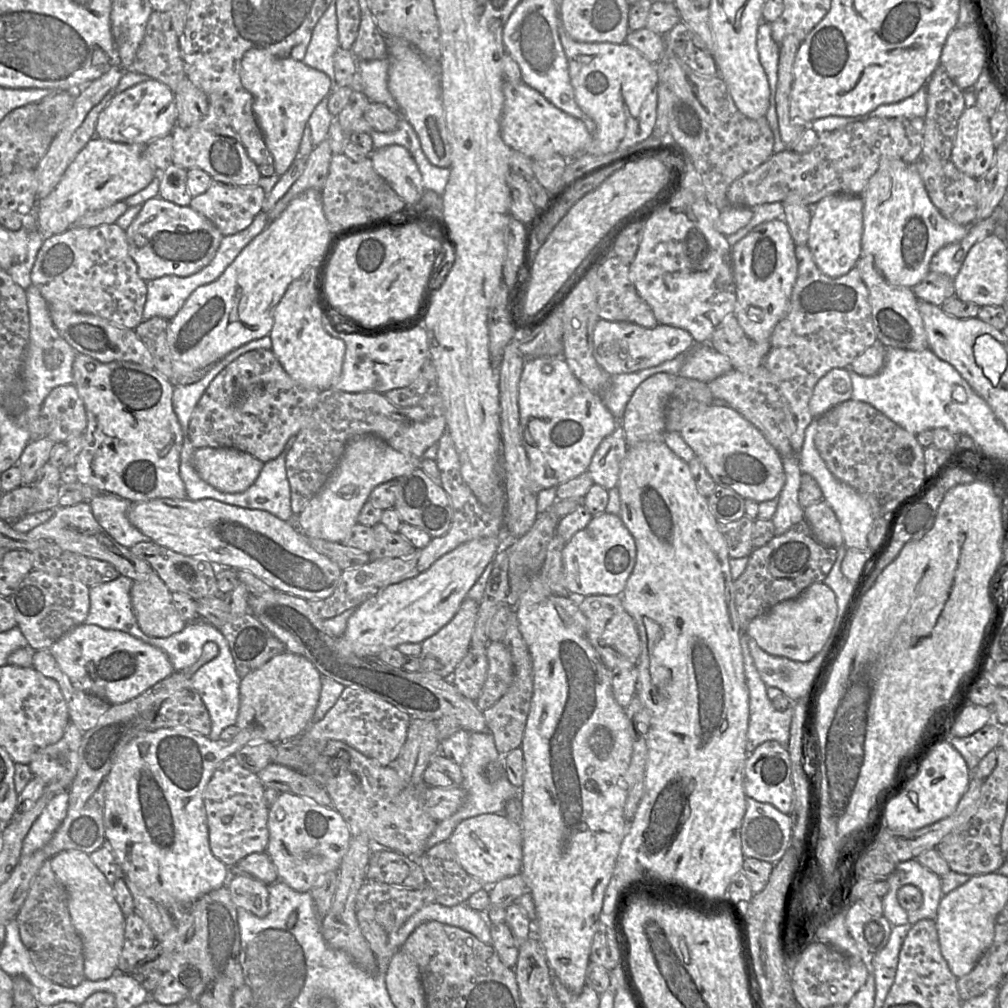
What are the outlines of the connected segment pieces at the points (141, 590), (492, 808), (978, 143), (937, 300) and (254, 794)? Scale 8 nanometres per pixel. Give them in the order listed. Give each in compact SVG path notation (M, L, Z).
M154 570L145 579L133 582L130 595L137 623L146 635L168 637L180 632L186 626L187 623L181 618L172 603L172 592Z
M472 732L469 735L468 754L465 757L461 772L463 780L461 788L465 793L462 806L450 817L437 822L436 827L426 843L426 849L431 848L442 841L448 841L453 830L463 820L481 814L502 813L508 800L519 797L519 788L513 786L507 779L502 766L502 774L495 782L489 782L485 778L485 768L489 763L500 763L503 756L497 751L492 735L489 732Z
M976 106L966 108L958 120L950 161L963 174L978 179L991 167L995 150L989 119Z
M929 271L914 285L912 291L918 300L940 306L943 301L954 295L953 279L941 273Z
M235 757L226 758L214 771L203 793L213 855L228 867L244 857L266 852L268 845L268 810L264 786L257 774L246 769Z

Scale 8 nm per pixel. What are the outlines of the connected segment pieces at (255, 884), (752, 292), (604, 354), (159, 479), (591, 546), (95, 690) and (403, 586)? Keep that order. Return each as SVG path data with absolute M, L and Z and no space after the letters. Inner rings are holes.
M235 874L226 884L233 903L257 917L268 914L268 886L249 874Z
M772 220L755 227L731 250L737 303L734 311L739 325L754 342L770 341L775 326L786 316L797 280L795 243L784 220Z
M599 319L593 332L593 357L609 376L613 376L658 366L686 353L694 344L691 334L681 328L669 325L644 328L630 322Z
M81 353L76 354L72 372L72 384L84 403L87 419L83 446L74 464L77 482L132 503L156 498L186 498L179 474L183 432L172 405L174 386L155 368L128 361L102 363Z
M605 511L592 516L583 529L565 542L561 556L568 595L620 596L635 565L636 546L621 518Z
M94 624L73 627L49 651L75 688L105 699L111 705L139 696L175 671L167 654L158 647L126 632Z
M497 536L465 542L437 559L428 569L417 576L388 585L376 595L369 597L356 607L349 617L347 627L339 637L339 647L356 656L365 657L377 656L382 650L396 648L403 643L422 643L451 620L461 602L466 598L469 589L493 560L499 550L499 544Z

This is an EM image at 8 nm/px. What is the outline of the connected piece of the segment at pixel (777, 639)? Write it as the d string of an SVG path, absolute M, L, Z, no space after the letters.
M823 582L810 585L798 597L773 606L754 618L743 634L753 638L759 647L774 656L798 662L808 662L821 651L827 642L837 617L835 593Z

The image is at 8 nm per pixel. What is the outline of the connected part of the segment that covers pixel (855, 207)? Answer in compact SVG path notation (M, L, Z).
M833 194L813 206L807 246L819 271L831 278L845 275L861 255L862 235L861 195Z

